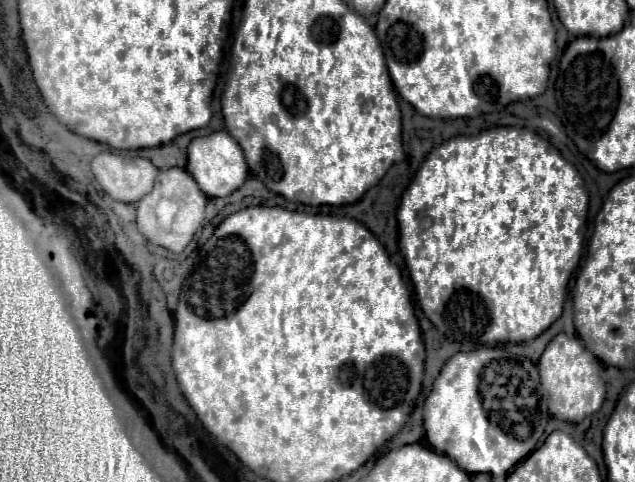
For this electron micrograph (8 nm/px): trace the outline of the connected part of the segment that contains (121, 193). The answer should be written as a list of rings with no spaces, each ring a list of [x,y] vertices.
[[[104,151],[92,159],[92,173],[104,193],[114,201],[136,203],[152,191],[158,169],[150,159],[122,157]]]

